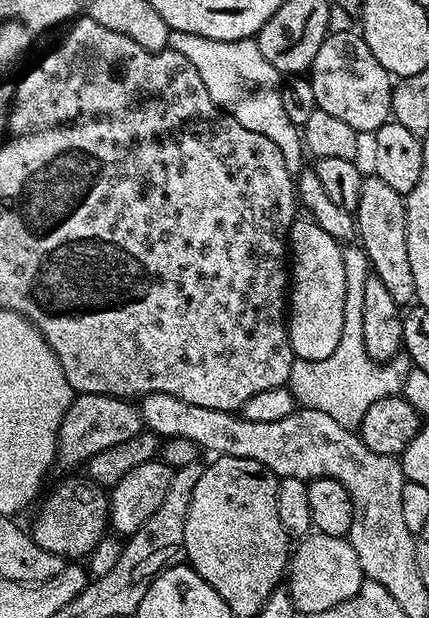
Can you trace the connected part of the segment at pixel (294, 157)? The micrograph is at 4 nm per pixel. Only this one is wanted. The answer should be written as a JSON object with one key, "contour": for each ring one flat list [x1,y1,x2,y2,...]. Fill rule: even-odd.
{"contour":[[172,32,170,36,171,51,182,54,198,70,202,82,206,82,206,90,210,90,210,98,219,108,230,113,246,130,254,130,254,134,262,134,262,138,270,138,278,150,282,150,282,158,286,158,286,170,296,178,305,171,304,156,306,149,301,129,286,114,282,106,282,73,270,62,266,62,262,50,258,50,255,39,215,40,202,38,202,34,186,34]]}

